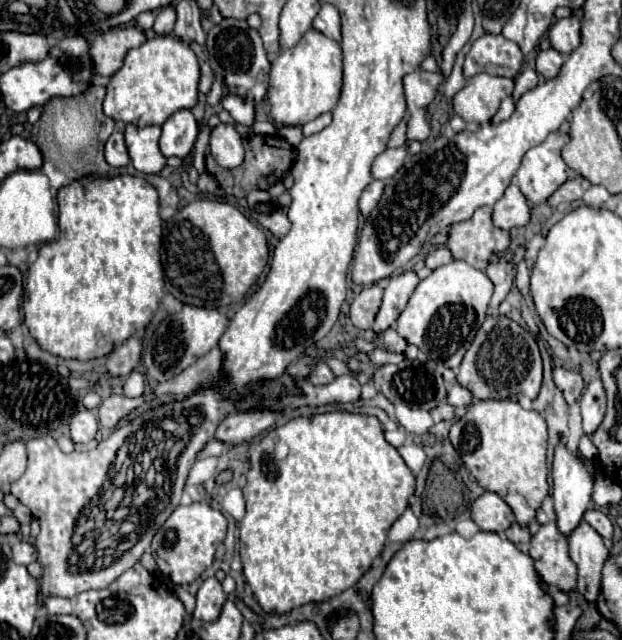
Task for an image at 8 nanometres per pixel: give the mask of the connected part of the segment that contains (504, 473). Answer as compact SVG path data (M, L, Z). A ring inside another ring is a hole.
M476 400L450 428L450 442L460 452L464 466L484 490L498 494L512 508L520 526L534 518L550 490L546 438L544 418L512 400Z

